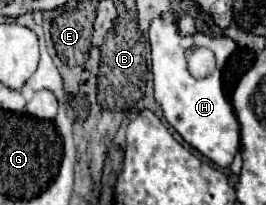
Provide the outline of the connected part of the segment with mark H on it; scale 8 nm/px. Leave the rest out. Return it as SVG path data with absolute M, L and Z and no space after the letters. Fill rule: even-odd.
M169 16L167 20L155 18L149 28L149 38L151 38L151 58L153 58L151 72L155 84L155 100L163 108L167 122L195 150L199 150L219 168L227 168L239 150L239 122L233 114L229 100L223 94L221 66L225 66L227 58L235 52L237 48L235 42L231 38L211 38L201 32L193 36L181 36L177 32L175 16ZM195 46L205 46L215 54L217 66L211 76L193 78L191 72L187 70L187 52Z

